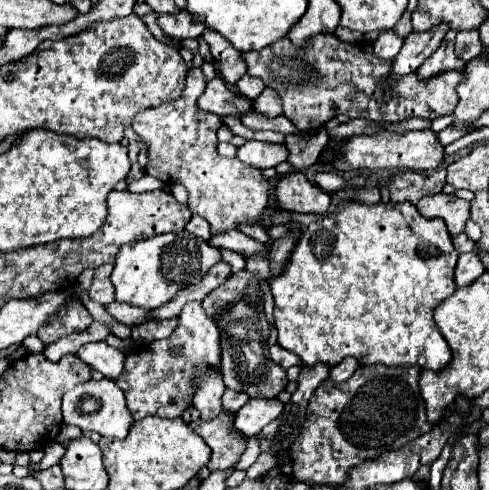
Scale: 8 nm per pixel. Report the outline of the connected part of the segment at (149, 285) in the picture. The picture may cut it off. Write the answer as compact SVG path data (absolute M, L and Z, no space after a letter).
M189 232L179 234L161 234L149 240L139 240L119 248L117 262L111 274L115 286L115 300L141 306L141 308L159 308L169 302L181 288L197 284L205 272L221 260L221 252L209 246L203 238Z

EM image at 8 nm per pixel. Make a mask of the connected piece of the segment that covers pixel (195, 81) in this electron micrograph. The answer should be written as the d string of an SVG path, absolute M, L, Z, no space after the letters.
M199 68L187 72L185 90L173 102L163 102L147 108L133 118L133 130L149 146L149 164L145 172L159 178L167 186L183 184L189 190L189 208L211 224L211 232L233 230L237 222L259 222L267 212L269 180L259 168L243 164L237 158L223 158L217 154L217 128L221 120L217 114L201 112L197 98L205 90L205 78Z

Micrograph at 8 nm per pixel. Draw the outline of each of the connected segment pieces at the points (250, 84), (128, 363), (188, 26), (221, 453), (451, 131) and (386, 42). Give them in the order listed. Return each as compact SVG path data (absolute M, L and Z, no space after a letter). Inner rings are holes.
M245 74L245 76L241 76L241 78L239 78L237 86L239 86L239 90L241 90L241 94L243 94L243 96L247 96L247 98L255 100L255 98L263 92L265 82L263 82L261 78L253 78L253 76Z
M189 302L177 316L177 326L169 338L137 346L125 356L125 370L113 382L125 392L127 408L135 420L145 416L181 418L191 406L197 376L209 368L221 368L219 328L205 314L201 302Z
M181 10L177 14L159 14L157 22L163 28L163 32L175 40L199 38L207 26L203 16L195 16L185 10Z
M223 412L217 416L217 420L197 420L191 422L191 428L207 442L207 446L213 450L211 460L207 464L209 470L225 470L239 462L247 438L243 434L237 434L231 430L231 412Z
M449 126L449 128L441 130L441 132L437 134L437 138L439 138L439 142L441 142L443 146L447 146L447 144L451 144L451 142L459 140L459 138L461 138L461 136L465 136L465 134L469 134L469 130L467 130L467 128L455 128L455 126Z
M385 30L385 32L381 32L379 38L373 42L373 50L375 50L375 54L377 54L379 58L385 58L385 60L395 58L395 56L399 54L401 46L403 46L403 38L399 38L393 30Z

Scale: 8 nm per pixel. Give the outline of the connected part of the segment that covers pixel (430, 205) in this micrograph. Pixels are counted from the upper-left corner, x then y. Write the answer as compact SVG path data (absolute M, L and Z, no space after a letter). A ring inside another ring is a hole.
M441 192L421 198L417 210L425 218L443 218L449 234L457 236L463 232L465 222L469 220L469 206L471 204L467 200L459 200L457 196L449 196Z

